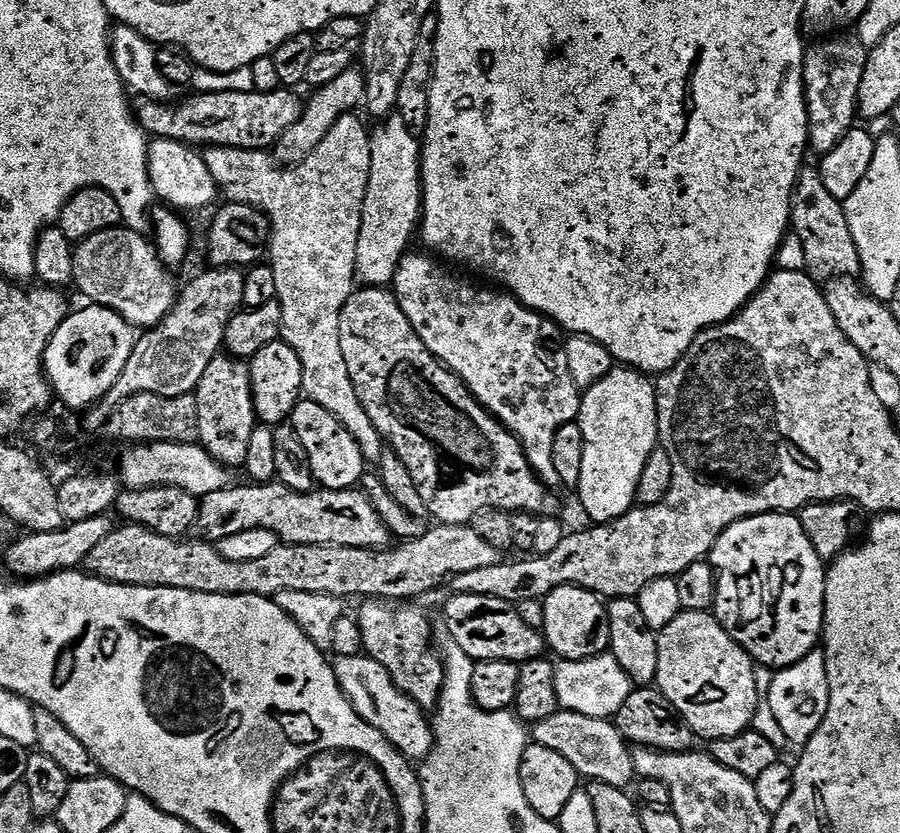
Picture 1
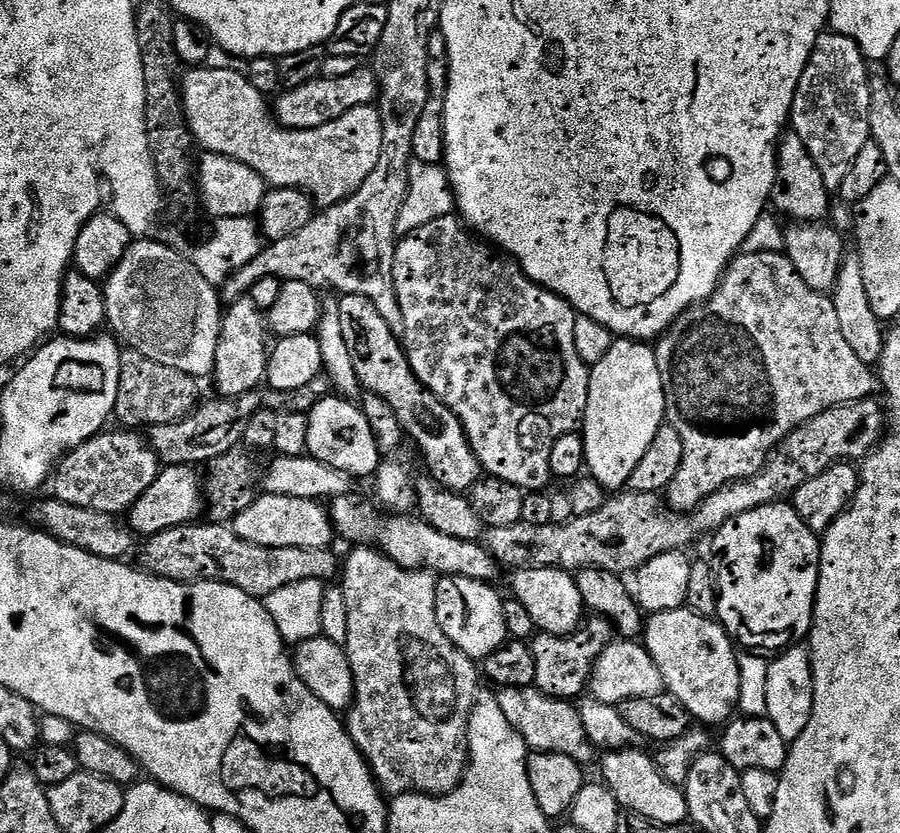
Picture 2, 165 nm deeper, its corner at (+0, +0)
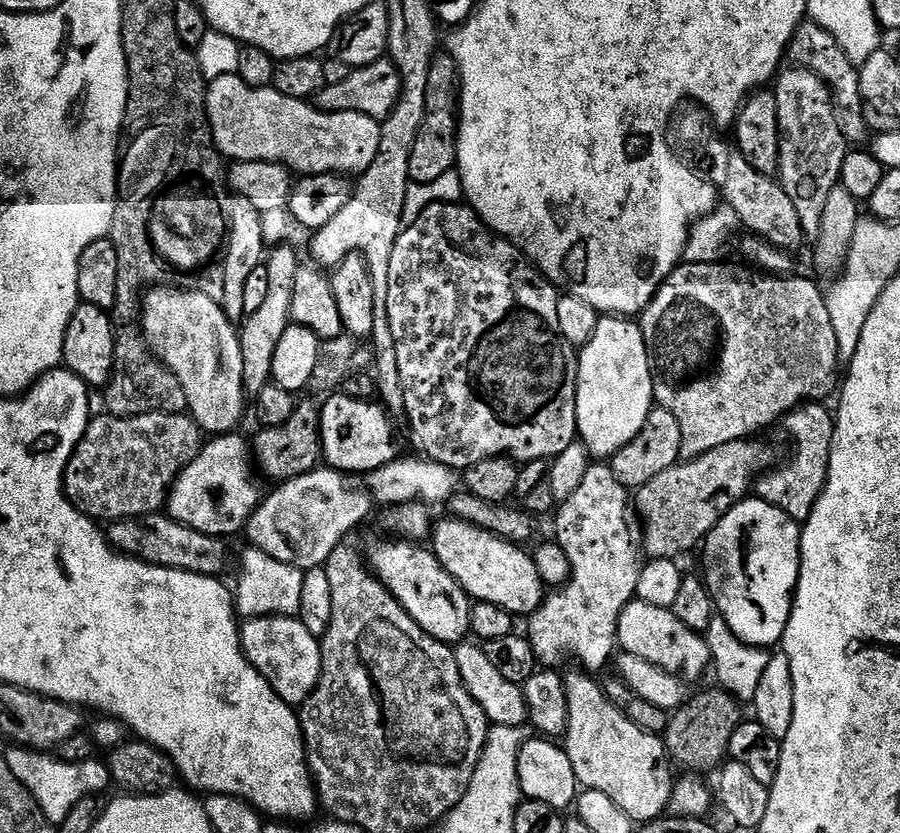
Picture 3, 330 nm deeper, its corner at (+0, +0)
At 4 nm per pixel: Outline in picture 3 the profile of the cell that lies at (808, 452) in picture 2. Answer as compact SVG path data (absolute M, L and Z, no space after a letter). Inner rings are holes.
M760 438L735 440L726 446L718 446L702 456L685 459L679 464L670 466L670 470L662 470L658 478L650 478L639 489L636 504L644 526L644 542L646 552L653 560L676 560L687 552L692 552L700 543L711 537L720 519L735 504L741 504L753 491L754 485L769 470L777 467L776 448L772 444L763 444Z

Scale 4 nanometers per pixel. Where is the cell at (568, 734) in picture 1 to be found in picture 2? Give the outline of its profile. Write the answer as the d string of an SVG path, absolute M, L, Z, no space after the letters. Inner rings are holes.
M535 686L522 688L503 688L495 693L498 706L502 706L502 714L506 714L506 722L518 730L518 734L526 741L529 749L538 752L566 754L574 758L581 766L588 766L594 755L594 749L588 740L577 709L569 701L555 700L552 696L542 694Z

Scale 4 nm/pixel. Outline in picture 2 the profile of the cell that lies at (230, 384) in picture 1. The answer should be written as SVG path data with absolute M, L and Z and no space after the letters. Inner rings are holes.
M249 296L236 300L227 307L222 317L212 373L212 381L216 384L219 397L235 399L255 391L263 383L267 375L266 338L268 336L263 315Z

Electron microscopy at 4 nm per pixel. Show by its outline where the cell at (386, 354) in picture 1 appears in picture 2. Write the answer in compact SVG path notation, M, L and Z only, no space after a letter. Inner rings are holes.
M340 296L338 311L342 322L342 338L346 338L346 350L350 354L350 362L354 362L354 374L360 379L360 387L365 393L381 396L392 407L397 421L406 433L407 439L416 443L428 470L427 475L437 486L456 493L467 493L482 476L482 469L469 446L468 437L460 422L460 417L449 410L445 404L427 387L417 380L408 365L408 353L403 343L398 341L394 330L389 327L384 316L369 300L361 296Z

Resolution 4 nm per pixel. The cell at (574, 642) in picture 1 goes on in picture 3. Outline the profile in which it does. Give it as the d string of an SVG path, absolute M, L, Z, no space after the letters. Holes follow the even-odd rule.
M451 519L441 528L439 525L431 537L431 547L438 553L444 569L463 585L473 601L496 604L513 614L535 612L546 599L546 583L535 559L529 553L527 556L519 543L496 536L470 521Z

